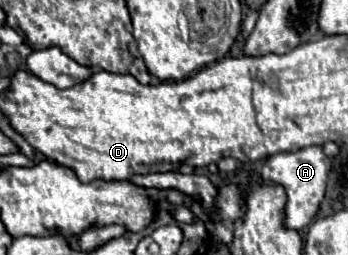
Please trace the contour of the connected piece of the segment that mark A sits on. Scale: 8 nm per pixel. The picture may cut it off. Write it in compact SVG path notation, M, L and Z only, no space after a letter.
M305 147L293 153L277 153L271 155L263 167L261 167L261 177L265 183L277 183L283 185L287 193L287 209L285 209L285 227L289 229L303 229L305 225L311 223L315 217L319 203L325 195L327 187L327 177L329 177L329 165L331 159L323 153L321 147Z

